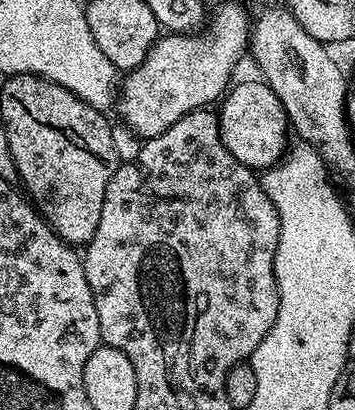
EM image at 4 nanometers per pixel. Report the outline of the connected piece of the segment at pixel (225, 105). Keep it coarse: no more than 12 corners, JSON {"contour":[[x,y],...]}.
{"contour":[[262,80],[237,82],[217,106],[229,156],[253,171],[289,144],[287,113]]}

